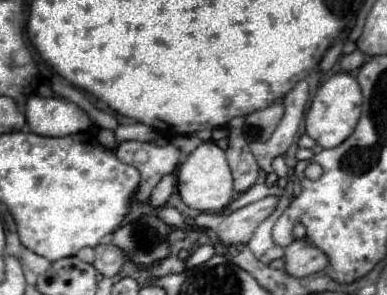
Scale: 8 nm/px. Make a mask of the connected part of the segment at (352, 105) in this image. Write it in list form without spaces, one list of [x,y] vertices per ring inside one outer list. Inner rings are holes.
[[[344,71],[332,75],[322,83],[322,87],[318,89],[318,93],[310,103],[310,109],[306,115],[306,133],[324,149],[340,145],[344,139],[352,135],[360,119],[360,105],[362,105],[362,93],[356,77]]]

